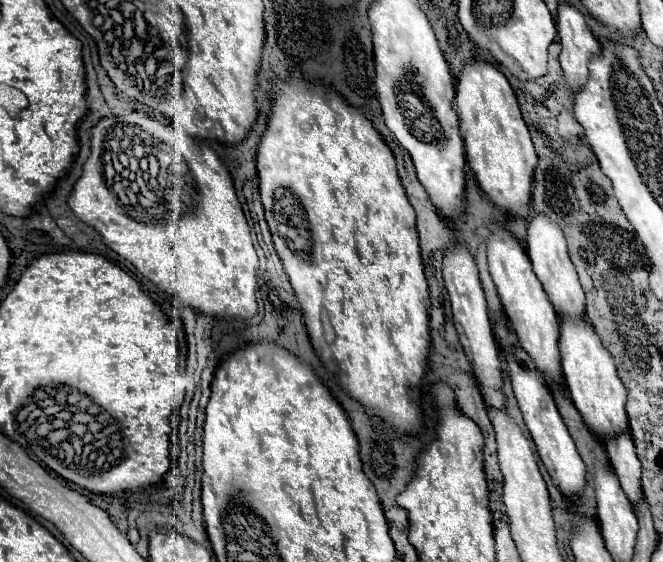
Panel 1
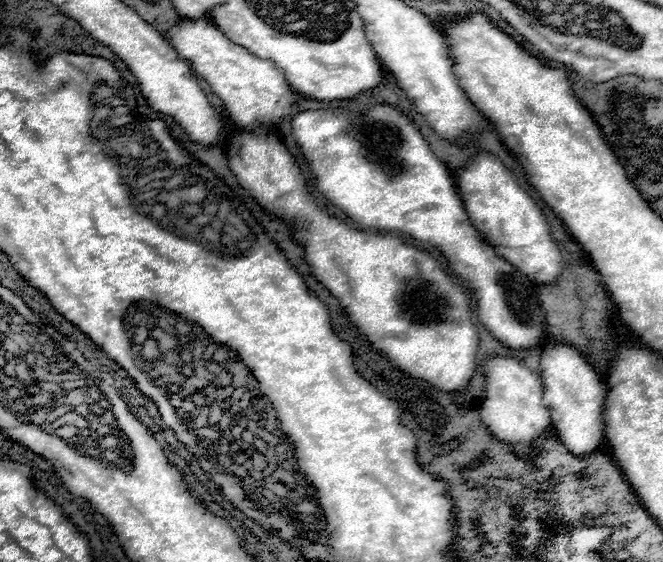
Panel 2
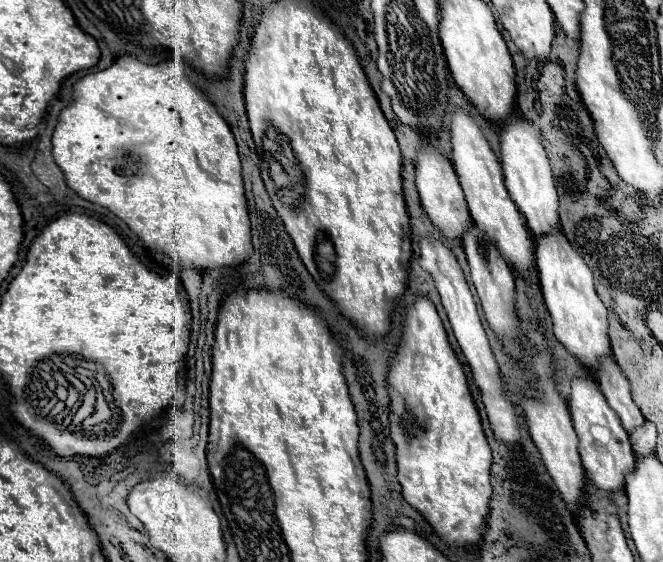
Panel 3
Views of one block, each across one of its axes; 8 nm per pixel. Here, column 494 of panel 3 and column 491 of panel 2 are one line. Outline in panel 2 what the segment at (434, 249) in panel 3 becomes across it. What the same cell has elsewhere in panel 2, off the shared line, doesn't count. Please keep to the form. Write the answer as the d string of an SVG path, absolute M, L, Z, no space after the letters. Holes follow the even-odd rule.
M496 356L488 360L486 368L486 400L482 404L482 422L490 428L496 440L502 440L520 458L538 448L538 440L552 428L548 408L542 406L542 380L532 374L518 356Z

